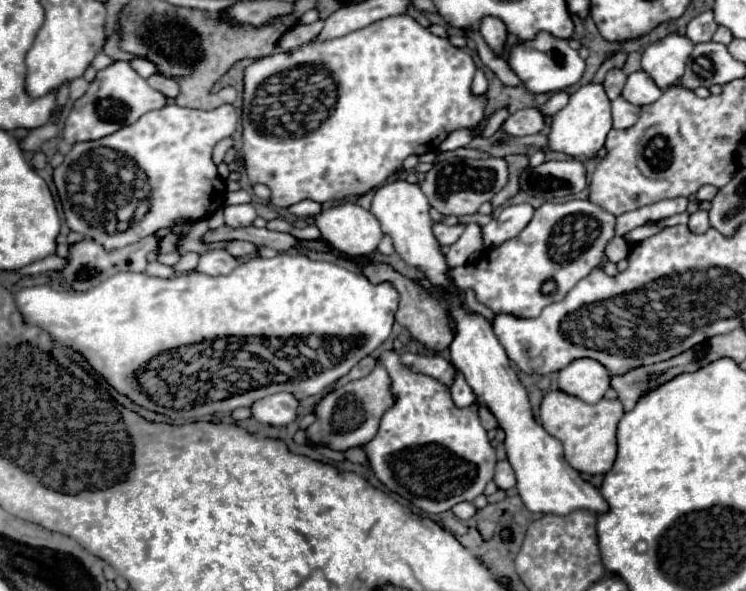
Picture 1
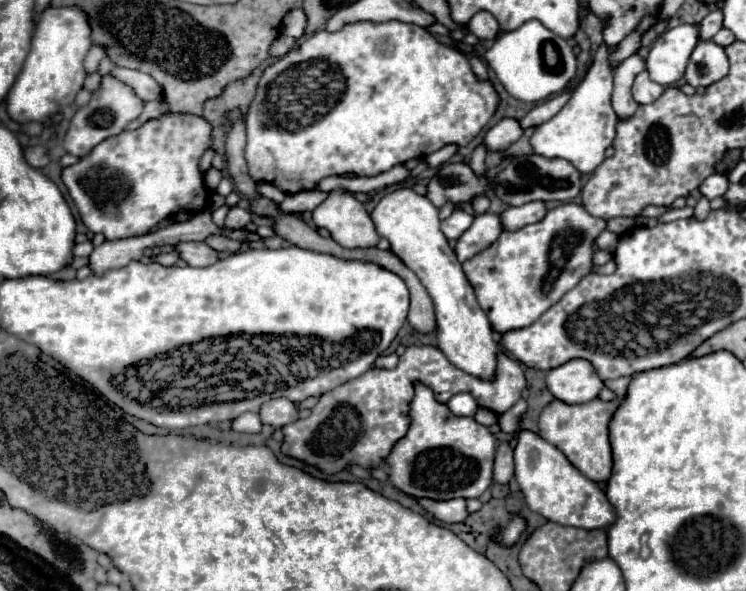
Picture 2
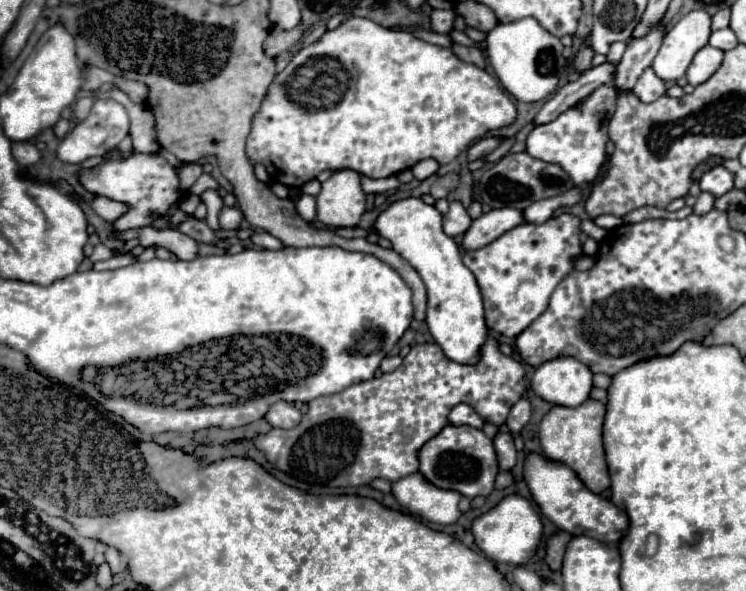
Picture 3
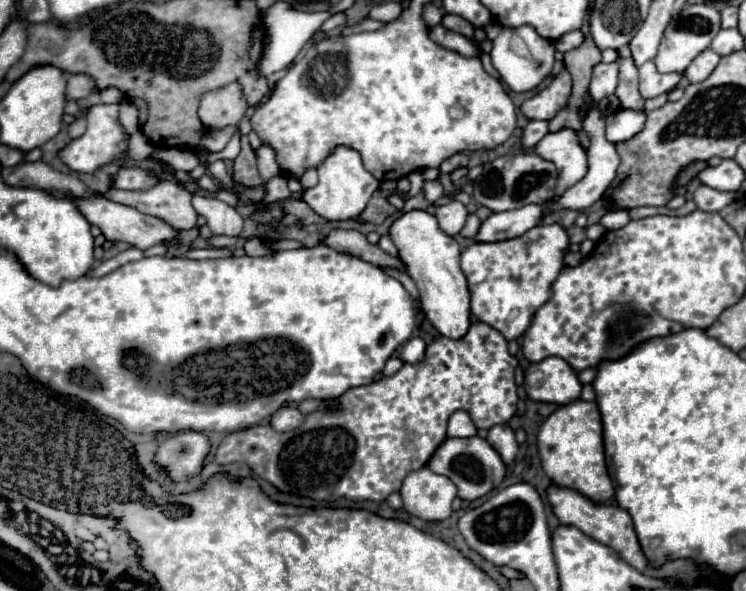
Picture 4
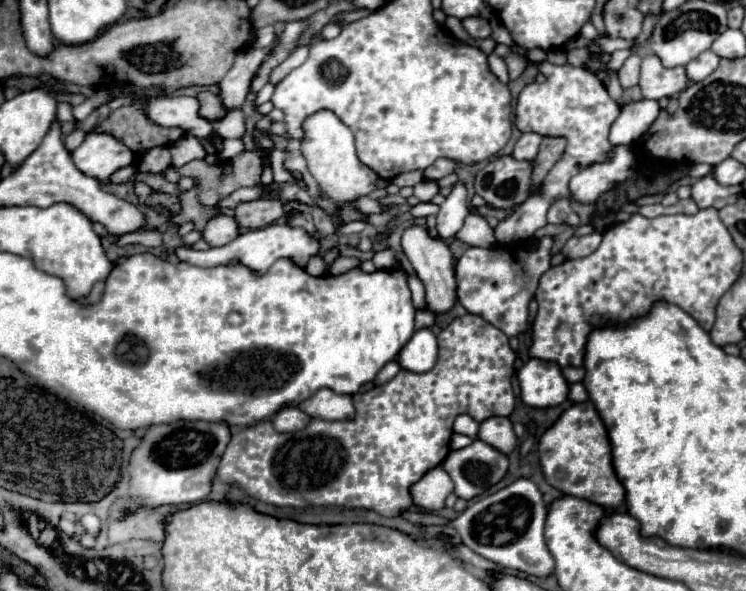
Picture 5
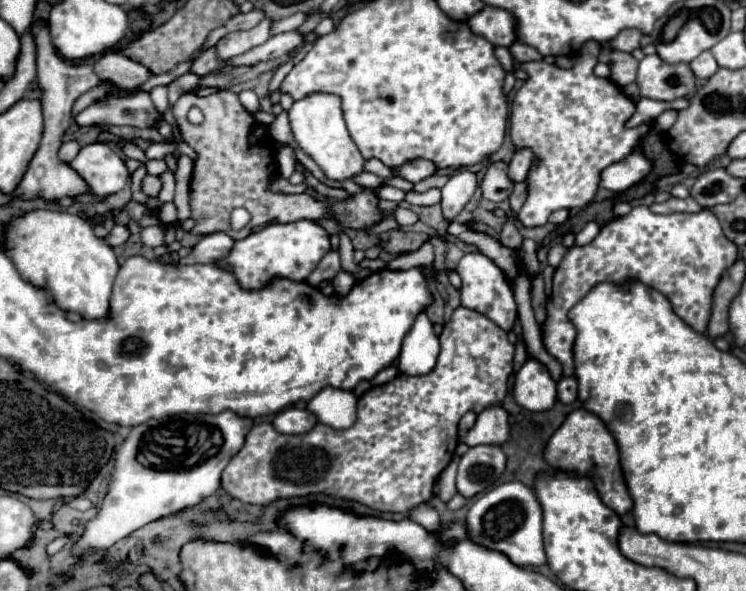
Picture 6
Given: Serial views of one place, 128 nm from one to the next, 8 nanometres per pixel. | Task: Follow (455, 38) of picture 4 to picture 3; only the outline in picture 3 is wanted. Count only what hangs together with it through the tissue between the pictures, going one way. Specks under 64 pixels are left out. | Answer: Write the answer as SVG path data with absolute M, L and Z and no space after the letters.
M452 44L452 52L460 58L460 60L464 60L464 62L470 62L470 64L476 64L478 68L484 68L484 56L482 56L482 52L478 50L478 48L468 48L468 46L460 46L460 44Z

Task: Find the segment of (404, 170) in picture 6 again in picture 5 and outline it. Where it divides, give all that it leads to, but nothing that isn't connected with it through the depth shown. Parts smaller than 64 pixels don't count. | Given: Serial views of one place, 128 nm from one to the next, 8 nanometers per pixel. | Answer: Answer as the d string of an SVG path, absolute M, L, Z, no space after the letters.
M436 160L432 166L428 166L424 170L424 178L426 180L440 180L442 176L448 176L450 172L456 170L456 162L450 160Z

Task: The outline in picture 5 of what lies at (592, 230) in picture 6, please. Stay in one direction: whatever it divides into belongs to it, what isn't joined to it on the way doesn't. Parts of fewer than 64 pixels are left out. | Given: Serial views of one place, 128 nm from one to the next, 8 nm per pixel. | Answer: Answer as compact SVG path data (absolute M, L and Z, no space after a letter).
M592 232L592 234L580 236L580 238L570 238L570 240L562 246L560 252L562 252L566 258L582 258L582 256L592 254L598 246L600 246L600 232Z

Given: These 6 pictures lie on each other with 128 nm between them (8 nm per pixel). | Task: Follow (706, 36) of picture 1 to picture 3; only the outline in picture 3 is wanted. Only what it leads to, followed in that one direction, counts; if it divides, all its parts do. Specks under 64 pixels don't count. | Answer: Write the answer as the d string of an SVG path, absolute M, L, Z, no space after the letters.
M722 8L720 12L716 12L712 16L712 30L720 30L720 28L726 28L730 24L730 10L728 8Z

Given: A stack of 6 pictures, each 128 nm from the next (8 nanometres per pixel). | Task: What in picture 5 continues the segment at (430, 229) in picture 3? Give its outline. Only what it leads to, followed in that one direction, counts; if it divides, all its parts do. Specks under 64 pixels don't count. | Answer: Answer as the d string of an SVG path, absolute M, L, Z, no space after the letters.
M412 226L404 232L402 248L404 248L408 260L412 262L418 278L422 280L422 284L426 288L428 310L434 312L434 314L448 312L454 306L454 300L456 300L456 278L454 278L454 270L452 270L452 252L450 252L450 248L440 238L434 240L428 234L428 230L422 228L422 226Z

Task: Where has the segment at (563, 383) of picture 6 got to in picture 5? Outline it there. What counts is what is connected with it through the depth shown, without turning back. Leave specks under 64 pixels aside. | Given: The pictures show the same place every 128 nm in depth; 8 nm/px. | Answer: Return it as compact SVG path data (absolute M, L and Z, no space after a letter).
M574 382L574 384L570 384L568 398L570 398L572 402L586 402L586 400L588 400L588 394L584 392L584 386L582 386L580 382Z

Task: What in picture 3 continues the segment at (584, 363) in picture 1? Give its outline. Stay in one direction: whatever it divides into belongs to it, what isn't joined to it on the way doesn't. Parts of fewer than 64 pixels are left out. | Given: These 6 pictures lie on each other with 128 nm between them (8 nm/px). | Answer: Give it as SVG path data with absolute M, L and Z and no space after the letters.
M552 358L536 368L532 390L560 406L580 406L592 390L592 372L576 358Z

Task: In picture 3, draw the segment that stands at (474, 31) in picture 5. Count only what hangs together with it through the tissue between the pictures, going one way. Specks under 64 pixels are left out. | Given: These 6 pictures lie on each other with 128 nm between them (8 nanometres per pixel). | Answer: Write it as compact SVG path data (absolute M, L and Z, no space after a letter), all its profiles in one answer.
M434 10L430 14L432 30L438 34L450 34L454 30L454 18L456 14L452 10Z

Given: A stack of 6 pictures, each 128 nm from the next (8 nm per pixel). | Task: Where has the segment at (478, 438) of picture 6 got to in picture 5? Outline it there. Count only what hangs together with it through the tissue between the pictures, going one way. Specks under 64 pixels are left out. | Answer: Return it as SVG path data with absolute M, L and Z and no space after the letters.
M490 416L478 428L478 436L482 442L492 444L496 450L510 454L516 446L516 434L512 430L512 422L504 416Z

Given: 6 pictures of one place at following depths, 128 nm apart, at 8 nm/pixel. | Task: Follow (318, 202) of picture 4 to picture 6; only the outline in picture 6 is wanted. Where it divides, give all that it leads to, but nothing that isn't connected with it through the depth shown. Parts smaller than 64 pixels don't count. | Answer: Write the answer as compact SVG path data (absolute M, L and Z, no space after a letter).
M310 92L304 98L294 100L288 112L296 144L320 166L324 176L330 180L348 180L350 176L364 172L364 156L346 130L340 104L340 96Z

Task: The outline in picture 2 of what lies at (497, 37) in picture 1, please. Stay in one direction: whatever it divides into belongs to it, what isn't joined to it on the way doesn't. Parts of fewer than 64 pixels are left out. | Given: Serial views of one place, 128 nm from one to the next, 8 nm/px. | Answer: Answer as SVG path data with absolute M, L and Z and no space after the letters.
M478 12L468 22L468 30L480 40L494 40L500 34L498 20L490 12Z

